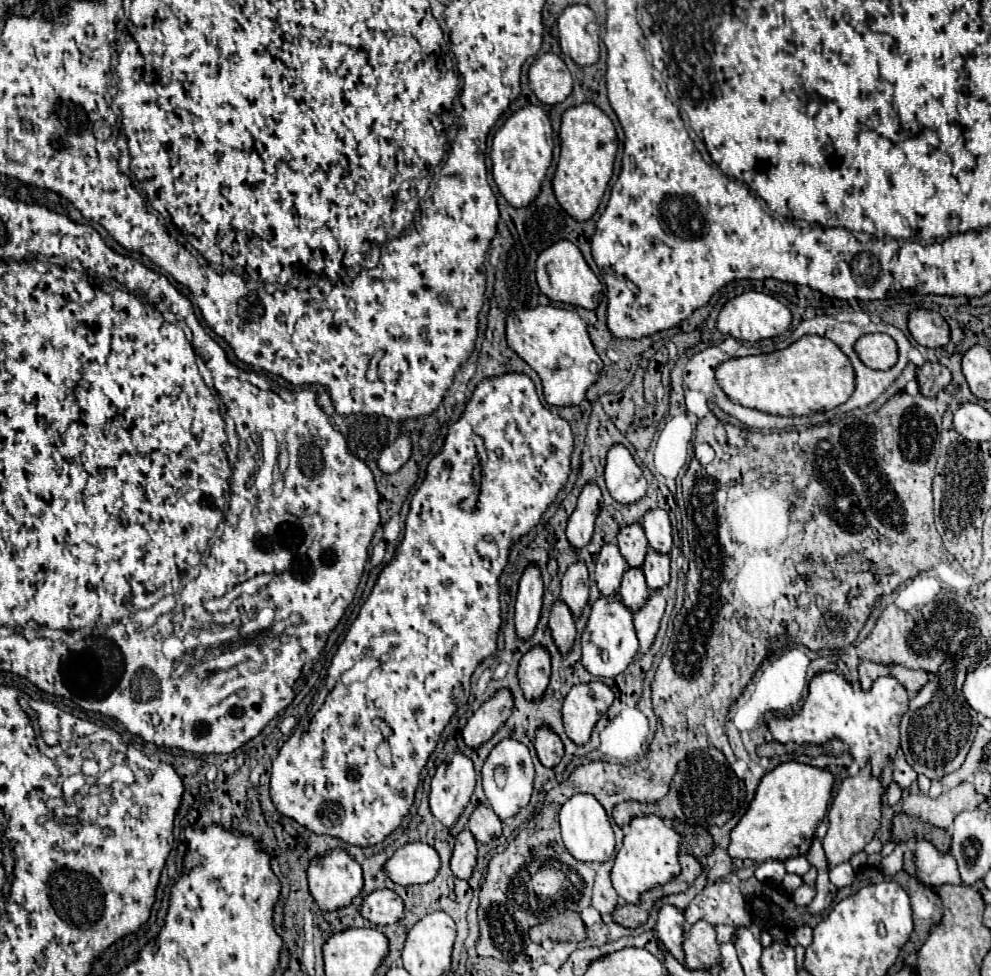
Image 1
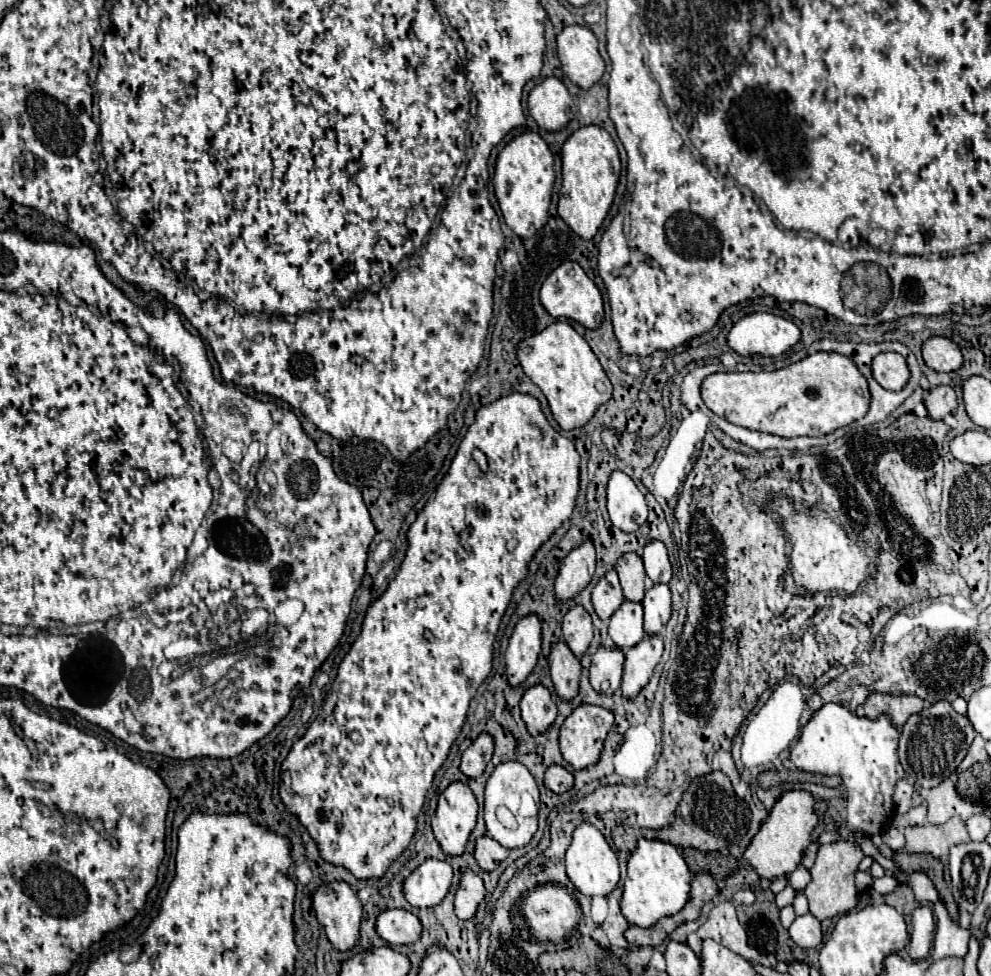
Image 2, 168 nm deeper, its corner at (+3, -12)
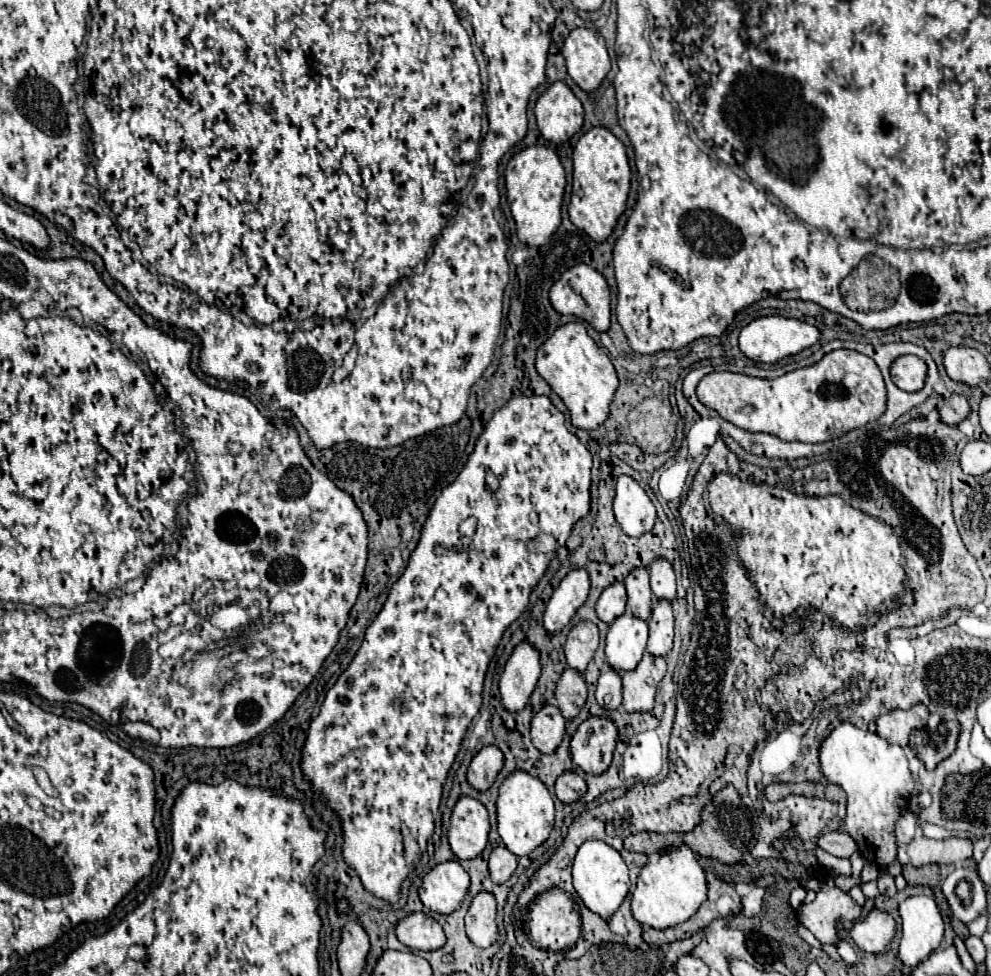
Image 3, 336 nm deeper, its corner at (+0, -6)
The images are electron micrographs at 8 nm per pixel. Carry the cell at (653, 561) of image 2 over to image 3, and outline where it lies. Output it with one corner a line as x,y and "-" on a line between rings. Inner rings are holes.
657,559
651,565
651,591
657,599
665,599
669,603
677,601
675,589
675,573
667,559

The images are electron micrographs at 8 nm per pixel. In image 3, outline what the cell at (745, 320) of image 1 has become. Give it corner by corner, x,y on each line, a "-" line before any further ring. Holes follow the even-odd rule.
771,315
771,317
761,317
761,319
755,319
753,323
749,323
739,335
739,347
753,361
777,363
783,357
797,355
803,349
815,345
819,339
821,339
821,331
817,327
813,327
805,321
799,321
799,319
787,319
787,317

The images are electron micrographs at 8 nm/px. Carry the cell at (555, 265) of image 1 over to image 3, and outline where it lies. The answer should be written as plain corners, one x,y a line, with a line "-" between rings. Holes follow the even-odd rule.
575,265
571,269
567,269
561,279
551,287
549,291
549,299
553,303
553,309
561,315
575,315
583,321
587,321
591,327
595,327
599,333
607,331
609,329
609,317
611,317
611,291
609,291
609,285
605,281
605,277
595,271
593,267
589,265

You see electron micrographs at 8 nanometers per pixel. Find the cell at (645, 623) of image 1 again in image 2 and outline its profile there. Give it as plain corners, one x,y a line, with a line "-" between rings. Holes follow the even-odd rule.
662,635
658,637
642,637
638,645
632,645
624,651
624,677
622,677
622,693
626,697
636,695
652,677
654,667
662,657

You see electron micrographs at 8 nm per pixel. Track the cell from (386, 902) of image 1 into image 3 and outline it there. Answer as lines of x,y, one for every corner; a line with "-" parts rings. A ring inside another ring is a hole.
421,911
401,919
395,931
397,939
415,951
435,951
445,945
443,927

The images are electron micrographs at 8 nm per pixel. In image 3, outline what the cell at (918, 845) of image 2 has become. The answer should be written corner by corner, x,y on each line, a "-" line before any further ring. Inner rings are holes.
917,837
907,845
907,855
913,867
923,867
931,863
937,863
937,865
963,863
971,859
973,843
967,839
957,839
957,837
949,837
943,841

